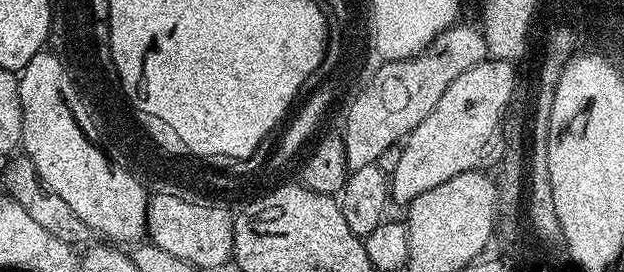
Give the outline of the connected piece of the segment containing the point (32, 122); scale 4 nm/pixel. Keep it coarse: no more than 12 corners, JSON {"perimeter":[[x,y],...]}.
{"perimeter":[[58,58],[20,70],[21,151],[91,233],[146,236],[138,182],[112,178],[58,100]]}

